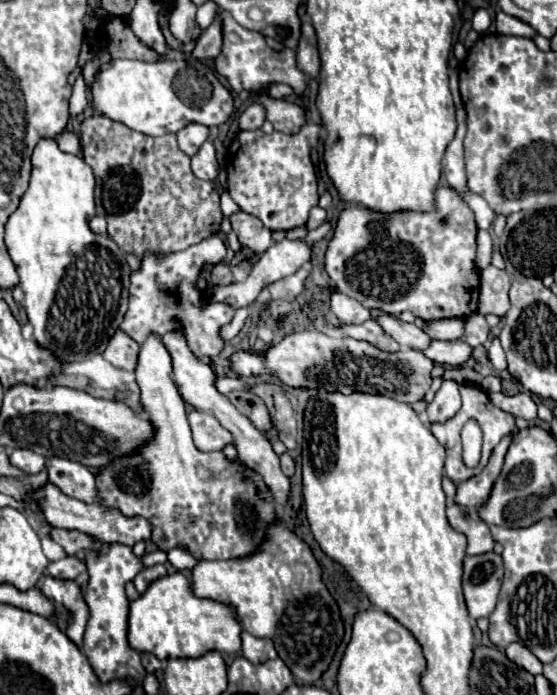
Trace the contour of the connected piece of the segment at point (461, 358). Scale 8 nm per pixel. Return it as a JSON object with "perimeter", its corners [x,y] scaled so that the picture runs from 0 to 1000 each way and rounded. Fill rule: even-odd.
{"perimeter":[[[829,488],[776,491],[772,499],[761,505],[761,511],[768,511],[768,517],[776,517],[786,525],[826,528],[826,525],[833,525],[844,517],[847,499],[837,491],[829,491]]]}

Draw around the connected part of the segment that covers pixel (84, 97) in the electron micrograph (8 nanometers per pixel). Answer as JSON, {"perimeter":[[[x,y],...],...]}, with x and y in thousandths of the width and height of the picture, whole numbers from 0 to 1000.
{"perimeter":[[[144,105],[144,108],[136,111],[136,117],[133,117],[133,122],[129,122],[129,140],[124,142],[126,165],[129,165],[129,168],[144,165],[144,163],[151,160],[154,148],[158,148],[158,125],[154,125],[151,111],[147,111],[147,105]]]}

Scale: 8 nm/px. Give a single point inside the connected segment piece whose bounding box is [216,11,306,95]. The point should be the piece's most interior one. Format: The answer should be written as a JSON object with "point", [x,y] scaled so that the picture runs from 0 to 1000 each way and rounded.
{"point":[442,89]}

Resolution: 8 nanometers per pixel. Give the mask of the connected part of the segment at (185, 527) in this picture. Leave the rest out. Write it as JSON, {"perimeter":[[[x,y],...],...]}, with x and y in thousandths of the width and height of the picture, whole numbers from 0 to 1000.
{"perimeter":[[[269,482],[262,494],[255,494],[251,499],[244,548],[255,563],[255,583],[280,614],[280,626],[276,635],[266,637],[241,658],[223,663],[219,660],[205,663],[183,675],[183,681],[172,689],[180,706],[180,724],[190,729],[208,729],[223,741],[262,744],[276,758],[273,778],[291,793],[305,793],[320,784],[330,784],[355,804],[420,804],[420,801],[449,799],[456,787],[463,787],[474,778],[478,758],[496,747],[496,732],[492,732],[496,727],[488,721],[478,695],[452,675],[442,675],[438,683],[445,689],[438,689],[438,683],[427,681],[427,669],[434,669],[434,663],[402,660],[395,649],[366,652],[352,646],[334,603],[330,577],[309,545],[309,517],[298,499],[287,494],[284,482]]]}

